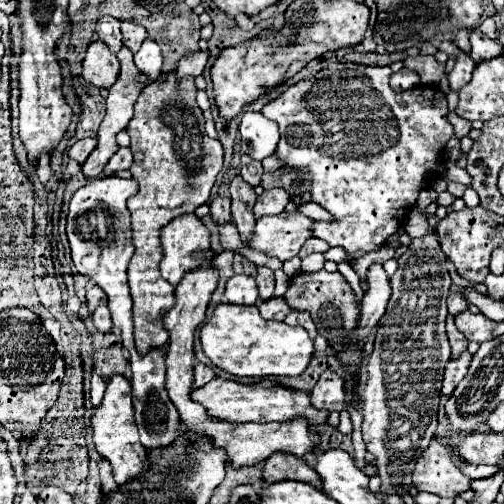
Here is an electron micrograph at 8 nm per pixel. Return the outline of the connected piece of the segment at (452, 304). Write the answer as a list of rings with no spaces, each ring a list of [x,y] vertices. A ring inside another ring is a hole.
[[[451,291],[449,299],[447,299],[447,309],[451,315],[459,315],[467,309],[467,301],[463,299],[463,295],[459,291]]]

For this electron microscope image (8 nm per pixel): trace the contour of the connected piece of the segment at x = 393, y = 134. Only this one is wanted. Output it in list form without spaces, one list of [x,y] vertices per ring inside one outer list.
[[[331,61],[325,69],[321,69],[317,75],[313,75],[311,79],[303,79],[299,81],[297,85],[289,87],[279,99],[267,103],[261,111],[267,119],[275,121],[279,125],[279,131],[281,131],[281,141],[279,141],[279,147],[277,147],[277,157],[287,161],[287,167],[295,167],[295,169],[307,169],[311,179],[313,179],[313,187],[311,187],[311,199],[325,207],[333,217],[335,221],[333,223],[325,223],[325,221],[317,221],[315,227],[313,227],[313,233],[315,237],[327,241],[331,247],[343,247],[345,253],[347,253],[347,263],[353,265],[359,257],[363,257],[365,253],[369,251],[379,251],[385,241],[391,235],[393,235],[397,229],[402,225],[399,224],[401,219],[407,215],[407,211],[417,203],[417,197],[419,197],[419,191],[427,189],[427,183],[433,175],[437,175],[439,167],[441,167],[441,159],[443,159],[443,149],[447,145],[447,141],[451,139],[453,135],[453,125],[447,121],[447,97],[443,91],[439,91],[437,87],[415,87],[415,89],[409,89],[405,93],[395,93],[391,87],[389,87],[389,67],[365,67],[365,65],[355,65],[355,63],[339,63],[339,61]]]

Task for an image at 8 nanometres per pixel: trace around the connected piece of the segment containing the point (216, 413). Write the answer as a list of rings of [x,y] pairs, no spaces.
[[[215,377],[209,385],[205,385],[201,389],[193,389],[191,399],[205,405],[209,417],[215,417],[219,421],[231,421],[231,423],[245,423],[245,421],[255,421],[255,423],[257,421],[259,423],[281,421],[281,423],[285,423],[285,421],[303,417],[303,419],[307,419],[309,425],[321,425],[329,417],[327,411],[319,411],[319,409],[311,407],[309,393],[303,393],[297,389],[287,389],[283,385],[271,385],[271,387],[263,387],[261,383],[245,385],[245,383]]]

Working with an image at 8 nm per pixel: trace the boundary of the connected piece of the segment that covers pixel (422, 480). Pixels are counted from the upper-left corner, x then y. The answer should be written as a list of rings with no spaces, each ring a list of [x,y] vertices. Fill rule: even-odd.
[[[431,441],[431,445],[417,459],[413,471],[413,487],[417,491],[455,499],[463,491],[469,491],[469,483],[471,479],[459,471],[449,449],[439,441]]]

